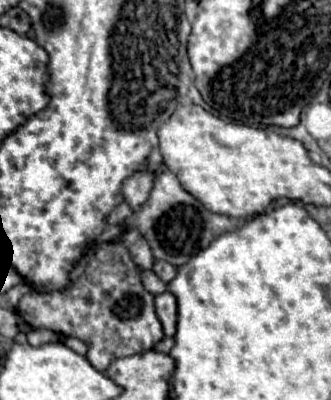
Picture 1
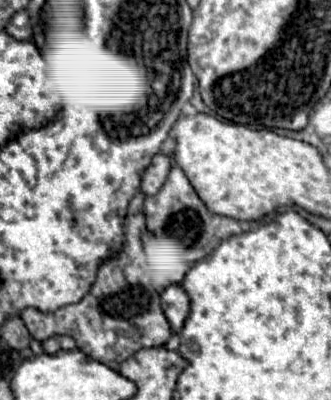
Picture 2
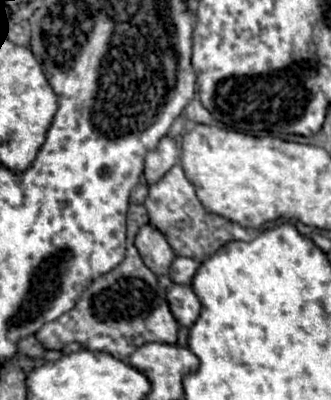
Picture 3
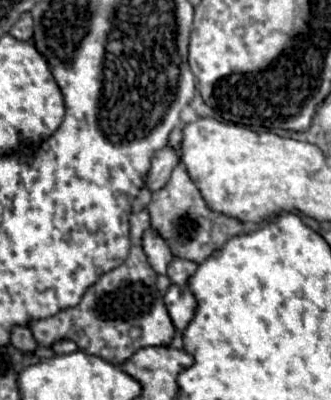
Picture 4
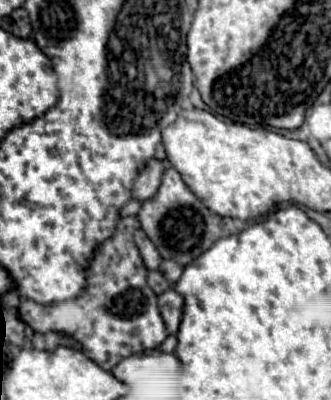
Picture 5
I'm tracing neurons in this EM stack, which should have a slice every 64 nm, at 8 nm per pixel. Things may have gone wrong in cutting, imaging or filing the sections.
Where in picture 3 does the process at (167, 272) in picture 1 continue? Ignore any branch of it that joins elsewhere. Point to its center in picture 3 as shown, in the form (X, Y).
(182, 272)

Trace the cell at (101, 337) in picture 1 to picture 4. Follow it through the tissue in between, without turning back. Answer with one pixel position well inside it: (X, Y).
(123, 312)

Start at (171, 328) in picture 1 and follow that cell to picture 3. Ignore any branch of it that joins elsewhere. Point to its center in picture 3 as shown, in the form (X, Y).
(184, 303)

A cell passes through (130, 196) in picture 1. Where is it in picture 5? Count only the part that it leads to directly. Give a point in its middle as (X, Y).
(146, 186)

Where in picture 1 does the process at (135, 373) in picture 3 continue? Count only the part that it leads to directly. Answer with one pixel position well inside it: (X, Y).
(46, 388)

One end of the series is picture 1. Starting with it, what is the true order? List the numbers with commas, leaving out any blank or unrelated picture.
1, 5, 2, 4, 3

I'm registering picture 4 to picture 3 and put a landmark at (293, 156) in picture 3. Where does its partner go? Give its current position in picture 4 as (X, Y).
(288, 152)

